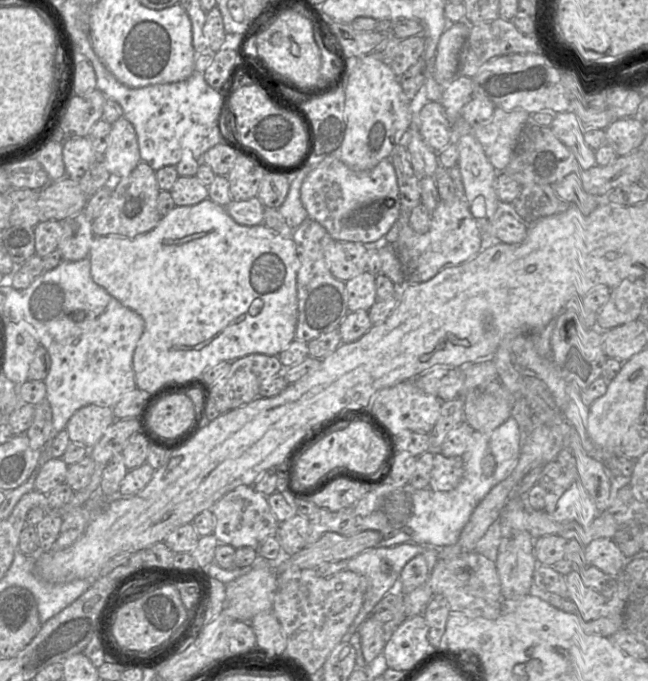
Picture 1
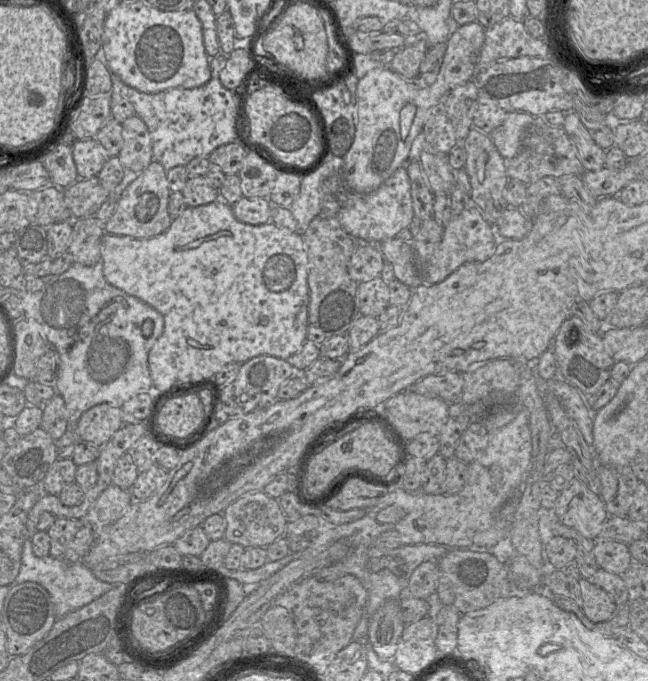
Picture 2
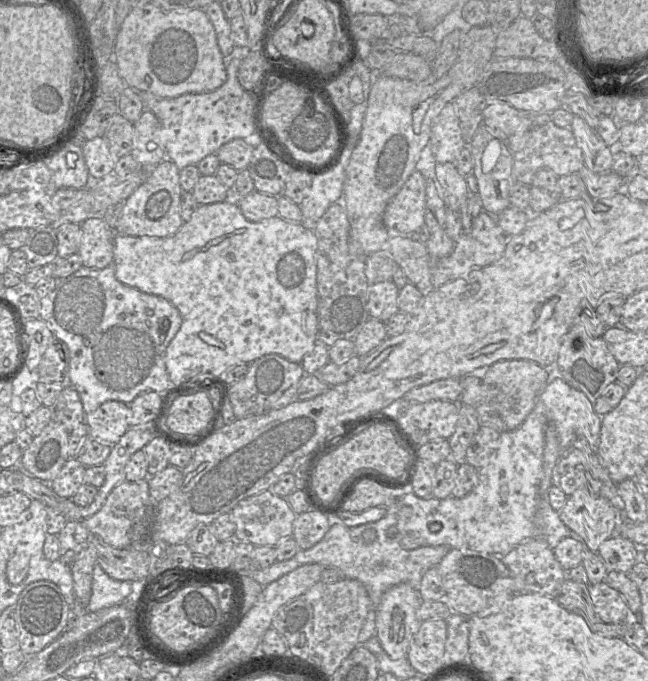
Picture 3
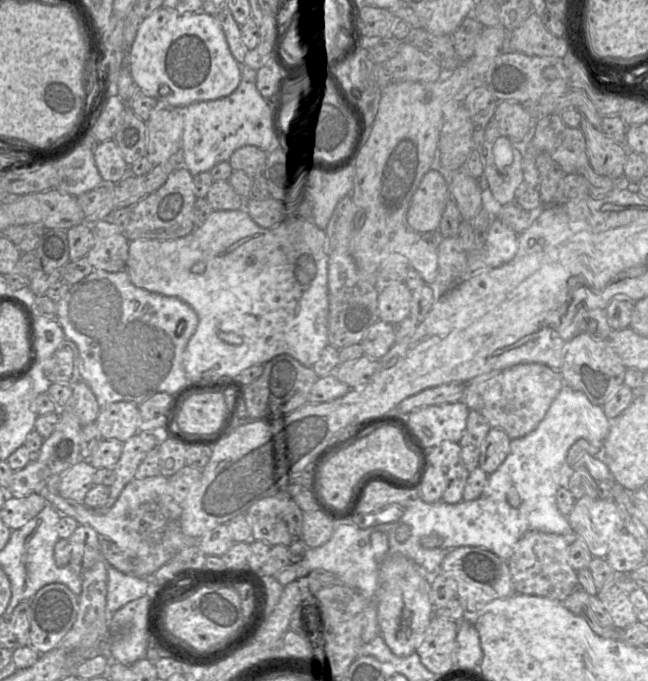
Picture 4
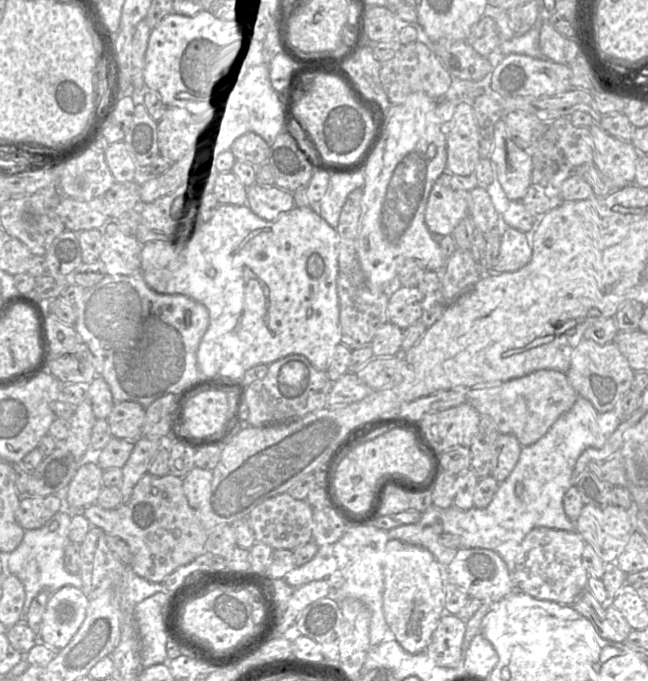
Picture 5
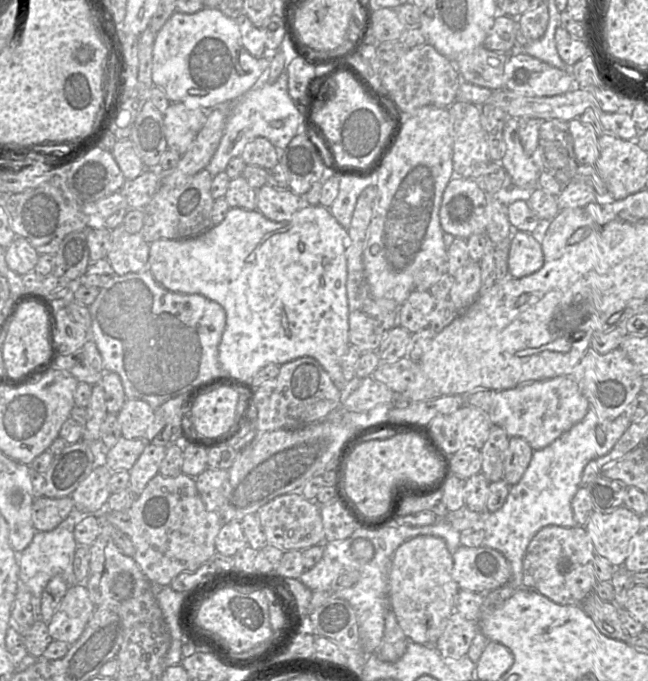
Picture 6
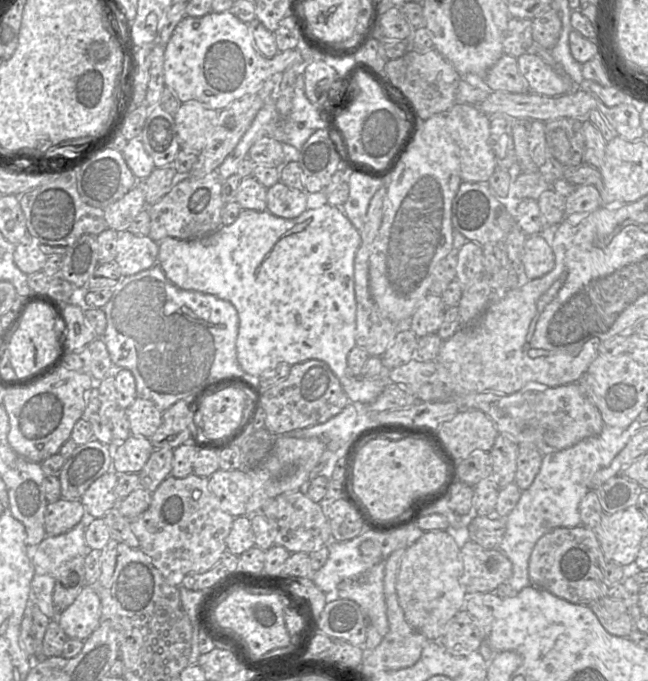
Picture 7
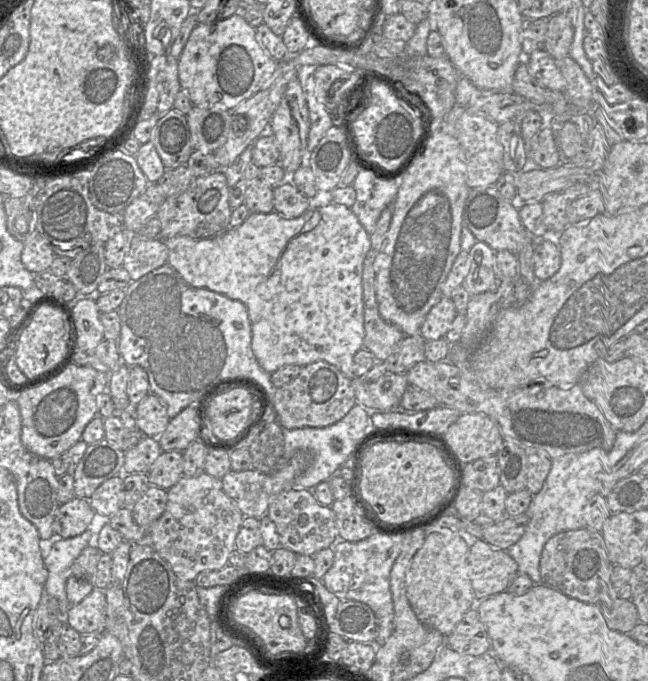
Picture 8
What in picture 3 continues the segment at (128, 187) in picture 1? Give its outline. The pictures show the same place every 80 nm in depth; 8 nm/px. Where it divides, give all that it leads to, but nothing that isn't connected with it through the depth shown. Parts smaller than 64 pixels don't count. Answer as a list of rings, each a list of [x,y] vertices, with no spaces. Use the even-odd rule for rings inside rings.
[[[169,160],[157,164],[146,180],[123,202],[121,215],[114,227],[116,234],[168,237],[177,233],[185,223],[181,217],[179,172],[180,169]]]

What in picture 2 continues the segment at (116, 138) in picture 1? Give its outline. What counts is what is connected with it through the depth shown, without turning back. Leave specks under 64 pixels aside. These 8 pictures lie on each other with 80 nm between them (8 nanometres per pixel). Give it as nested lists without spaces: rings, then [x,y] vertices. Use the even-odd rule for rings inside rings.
[[[137,115],[122,123],[122,146],[117,157],[126,170],[135,173],[142,172],[153,161],[148,128]]]

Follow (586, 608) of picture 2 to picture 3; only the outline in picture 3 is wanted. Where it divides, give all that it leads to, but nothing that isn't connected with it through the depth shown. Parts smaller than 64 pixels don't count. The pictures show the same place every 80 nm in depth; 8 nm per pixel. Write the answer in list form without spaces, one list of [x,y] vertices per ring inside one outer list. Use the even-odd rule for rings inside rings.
[[[604,582],[589,584],[593,612],[604,623],[620,623],[629,615],[622,595]]]

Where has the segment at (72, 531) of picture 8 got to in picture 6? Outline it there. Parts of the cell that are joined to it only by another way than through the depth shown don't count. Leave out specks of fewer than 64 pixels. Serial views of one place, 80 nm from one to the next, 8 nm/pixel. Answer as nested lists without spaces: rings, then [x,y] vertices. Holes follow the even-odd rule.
[[[71,497],[36,498],[32,505],[32,523],[36,531],[50,531],[63,522],[74,509]]]

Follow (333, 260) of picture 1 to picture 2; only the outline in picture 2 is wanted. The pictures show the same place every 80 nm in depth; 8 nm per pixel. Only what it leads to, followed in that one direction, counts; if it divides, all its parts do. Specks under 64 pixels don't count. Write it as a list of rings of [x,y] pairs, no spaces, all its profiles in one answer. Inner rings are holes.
[[[359,242],[353,252],[348,264],[348,272],[357,283],[381,276],[386,260],[378,244]]]

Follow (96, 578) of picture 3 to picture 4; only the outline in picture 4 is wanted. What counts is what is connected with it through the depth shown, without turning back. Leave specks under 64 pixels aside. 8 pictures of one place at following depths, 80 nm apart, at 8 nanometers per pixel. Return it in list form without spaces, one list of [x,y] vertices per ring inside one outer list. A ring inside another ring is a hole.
[[[108,565],[106,609],[114,614],[127,603],[143,597],[149,588],[147,579],[126,575]]]

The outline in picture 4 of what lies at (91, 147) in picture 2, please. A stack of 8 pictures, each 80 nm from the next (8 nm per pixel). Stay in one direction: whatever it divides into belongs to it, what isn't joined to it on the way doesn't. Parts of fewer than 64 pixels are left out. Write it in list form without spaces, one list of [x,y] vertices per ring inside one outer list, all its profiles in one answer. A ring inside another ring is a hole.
[[[113,140],[97,143],[93,155],[103,181],[117,183],[128,175],[128,163]]]

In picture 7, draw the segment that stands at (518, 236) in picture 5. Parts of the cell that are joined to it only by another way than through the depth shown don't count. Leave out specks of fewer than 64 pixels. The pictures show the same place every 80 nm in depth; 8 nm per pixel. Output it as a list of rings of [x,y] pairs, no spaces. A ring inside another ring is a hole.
[[[528,235],[524,243],[522,264],[529,279],[547,274],[555,266],[551,245],[540,235]]]

